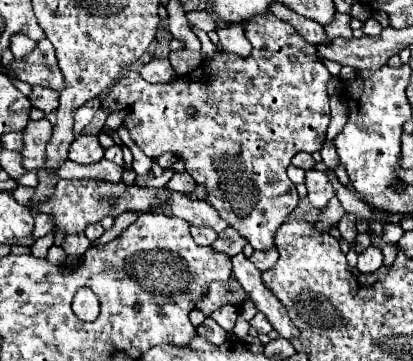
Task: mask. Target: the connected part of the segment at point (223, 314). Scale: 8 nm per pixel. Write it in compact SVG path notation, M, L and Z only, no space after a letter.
M224 304L224 308L218 308L216 312L212 312L212 318L226 330L230 332L234 328L234 322L238 318L238 308L232 308L232 304Z

